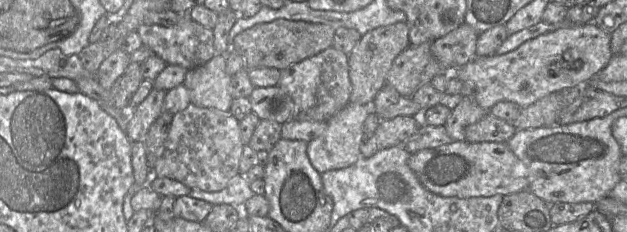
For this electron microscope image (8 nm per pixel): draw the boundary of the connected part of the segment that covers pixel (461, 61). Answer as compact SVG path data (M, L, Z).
M463 23L448 34L431 42L432 55L444 67L453 70L459 68L476 56L479 33Z

